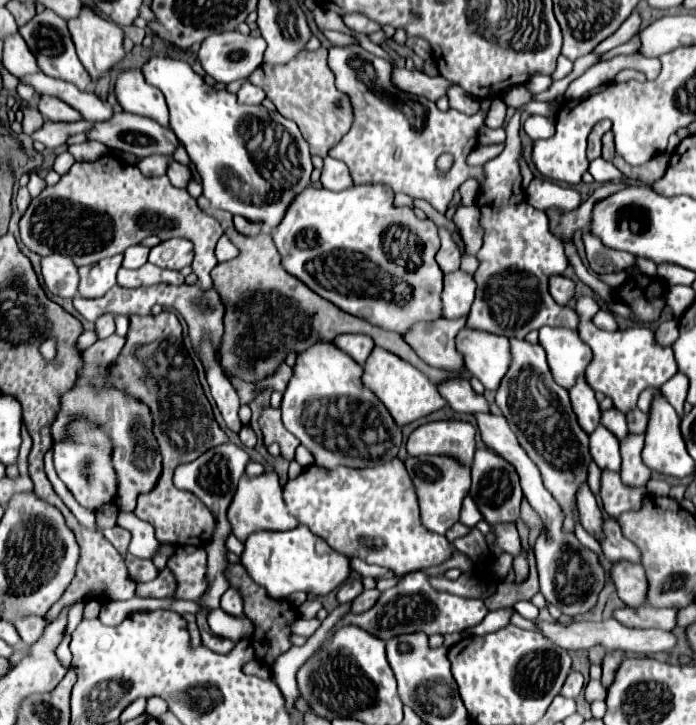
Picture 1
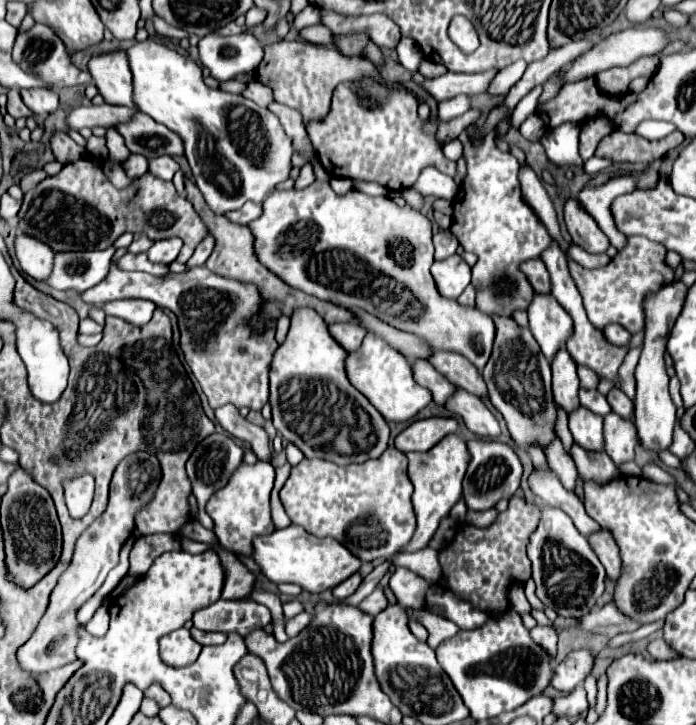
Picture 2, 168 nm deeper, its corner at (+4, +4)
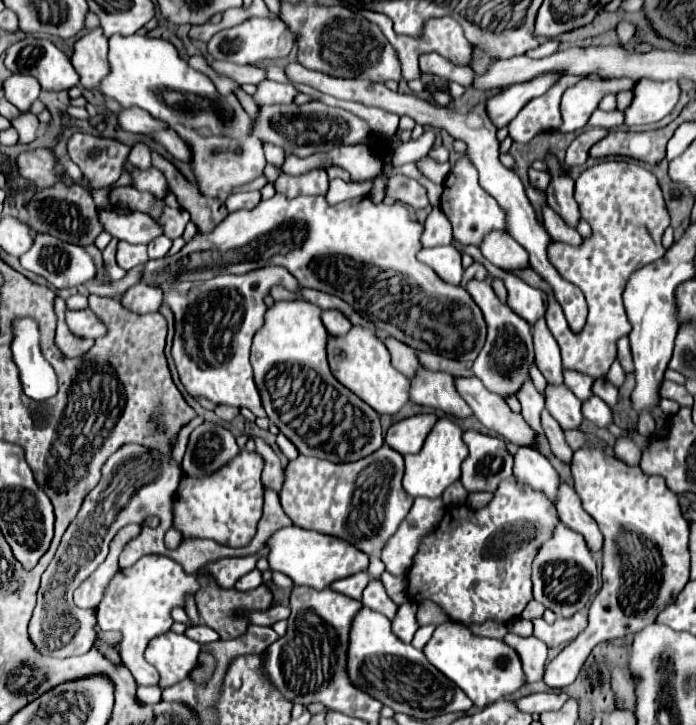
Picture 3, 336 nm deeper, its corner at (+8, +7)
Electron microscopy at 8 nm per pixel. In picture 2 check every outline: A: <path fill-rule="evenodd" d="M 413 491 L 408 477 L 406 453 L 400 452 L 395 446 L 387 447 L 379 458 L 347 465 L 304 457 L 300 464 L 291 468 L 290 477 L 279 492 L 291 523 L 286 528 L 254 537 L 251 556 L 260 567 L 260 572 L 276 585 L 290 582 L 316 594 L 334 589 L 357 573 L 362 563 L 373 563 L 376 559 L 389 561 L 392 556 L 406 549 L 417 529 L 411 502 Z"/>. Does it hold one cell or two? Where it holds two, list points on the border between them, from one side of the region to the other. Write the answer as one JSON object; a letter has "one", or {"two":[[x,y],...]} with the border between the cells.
{"A":{"two":[[290,523],[300,525],[318,537],[333,537],[363,562]]}}

